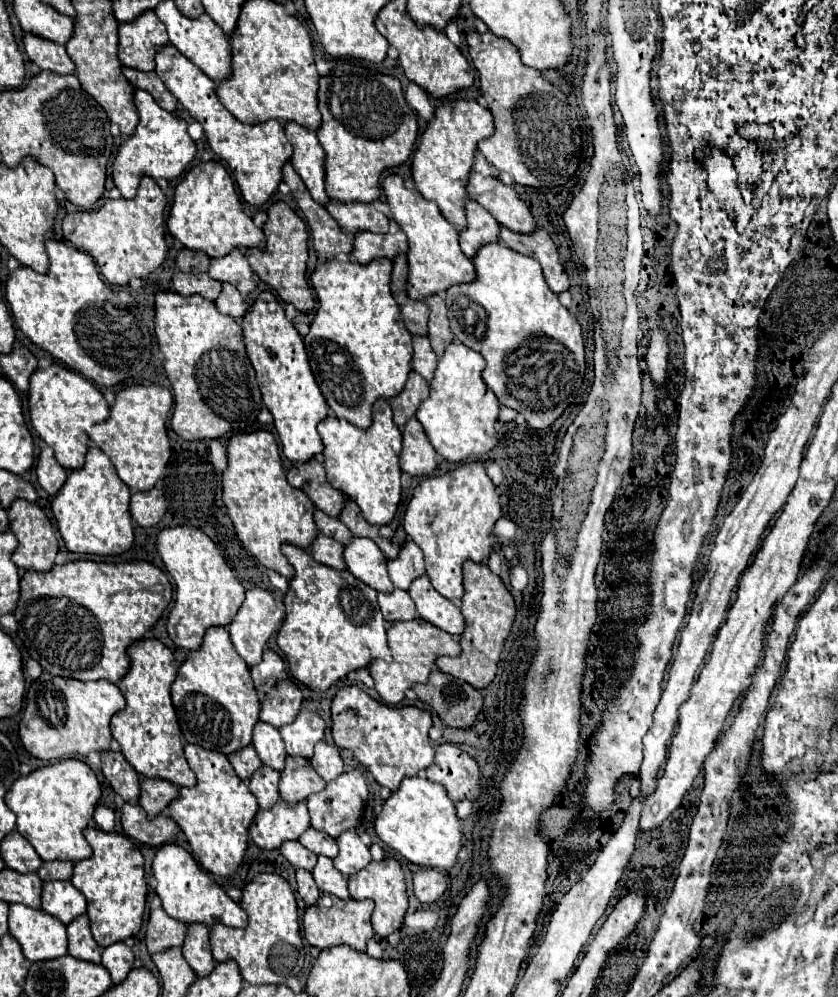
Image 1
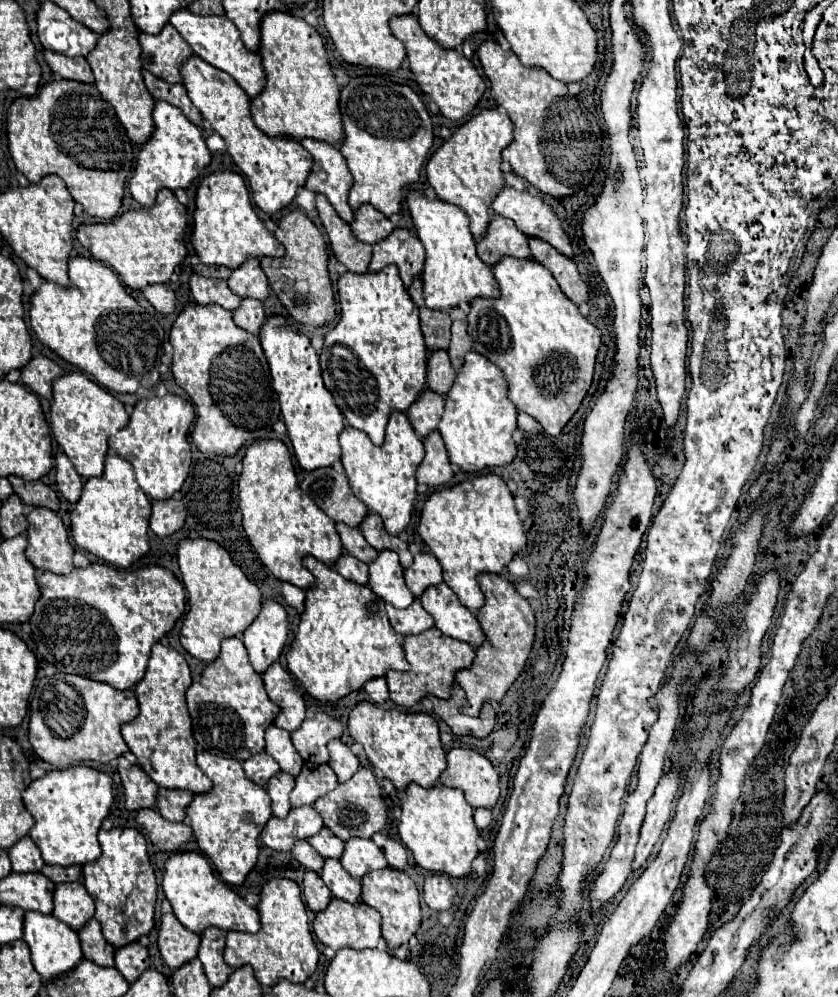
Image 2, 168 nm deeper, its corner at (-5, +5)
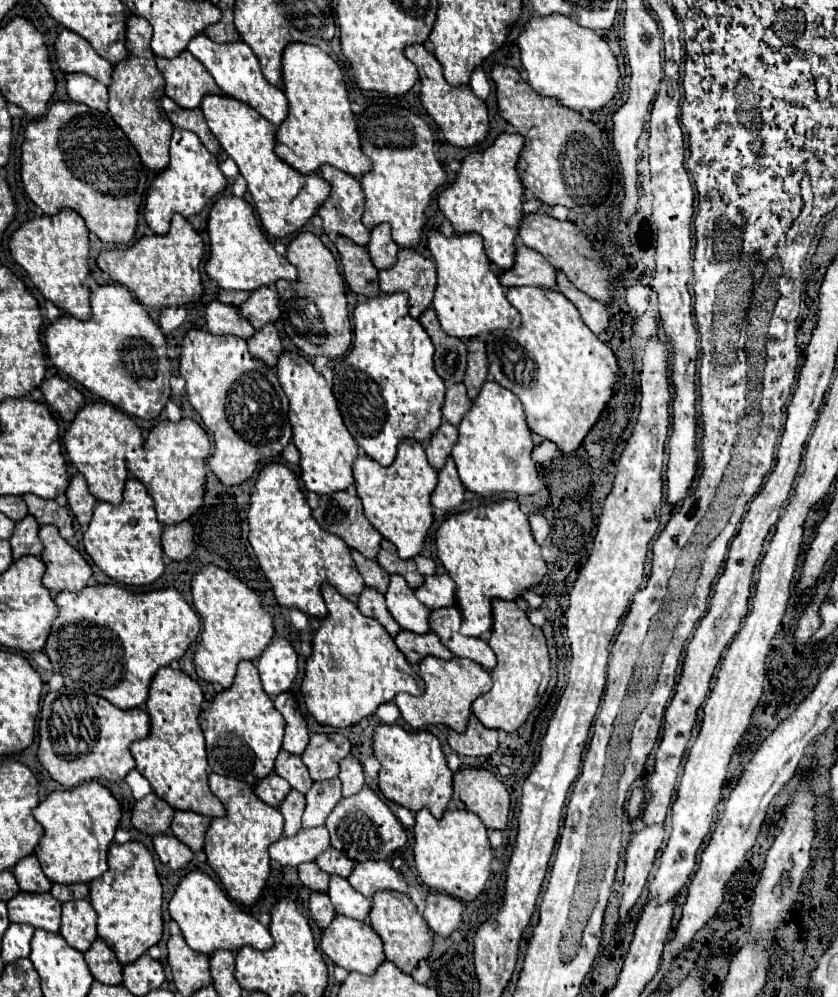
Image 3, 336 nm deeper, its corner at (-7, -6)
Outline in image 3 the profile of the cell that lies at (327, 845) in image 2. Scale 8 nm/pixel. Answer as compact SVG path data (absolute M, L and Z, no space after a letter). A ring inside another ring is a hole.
M333 847L323 851L315 863L319 865L321 871L325 871L329 875L339 875L345 879L351 875L351 871L355 867L355 863L351 859L347 859L347 855L343 855L341 851L335 851Z

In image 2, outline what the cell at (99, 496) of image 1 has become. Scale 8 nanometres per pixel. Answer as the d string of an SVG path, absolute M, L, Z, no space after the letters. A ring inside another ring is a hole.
M107 452L103 474L83 484L81 498L71 510L71 536L81 550L117 568L127 568L149 550L149 516L151 500L141 492L133 476L133 466L117 454Z

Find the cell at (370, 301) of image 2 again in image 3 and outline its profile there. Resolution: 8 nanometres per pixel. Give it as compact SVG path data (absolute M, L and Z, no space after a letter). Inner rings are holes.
M381 293L365 303L357 303L353 311L355 333L351 351L337 361L333 373L333 393L339 403L339 411L343 415L345 427L357 441L357 445L367 453L367 457L375 459L381 465L391 465L397 455L397 445L403 439L415 439L419 443L429 443L431 435L443 423L443 399L445 399L445 383L435 373L433 353L435 345L431 343L423 325L409 315L407 293Z

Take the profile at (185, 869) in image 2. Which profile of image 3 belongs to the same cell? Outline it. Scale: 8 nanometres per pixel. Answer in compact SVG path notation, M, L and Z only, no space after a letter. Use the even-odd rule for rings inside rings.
M193 871L181 879L169 903L169 913L171 919L179 925L187 945L197 953L213 955L219 949L237 953L245 945L261 951L273 947L273 937L269 929L263 927L255 917L247 915L207 873L201 871Z

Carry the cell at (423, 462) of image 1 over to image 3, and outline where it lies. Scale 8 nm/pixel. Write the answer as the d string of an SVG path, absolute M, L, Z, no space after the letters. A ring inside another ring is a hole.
M447 459L447 465L439 471L439 483L431 495L433 507L449 513L465 501L465 487L459 481L457 467L453 459Z

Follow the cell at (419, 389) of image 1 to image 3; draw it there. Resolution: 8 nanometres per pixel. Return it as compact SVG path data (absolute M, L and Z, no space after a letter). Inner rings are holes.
M443 423L439 431L431 437L431 443L427 443L427 457L429 463L439 471L447 457L451 457L451 447L455 445L455 439L459 439L459 431L451 423Z

